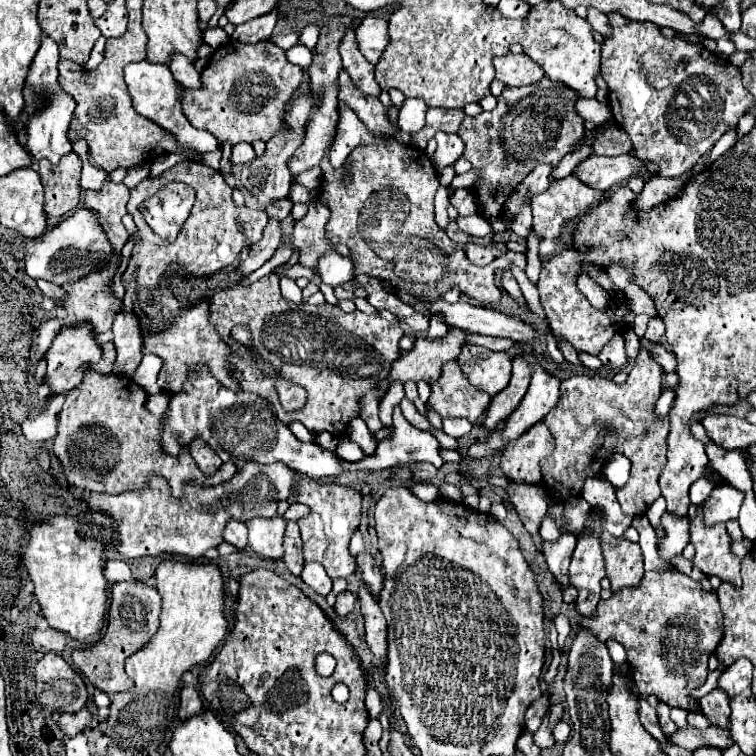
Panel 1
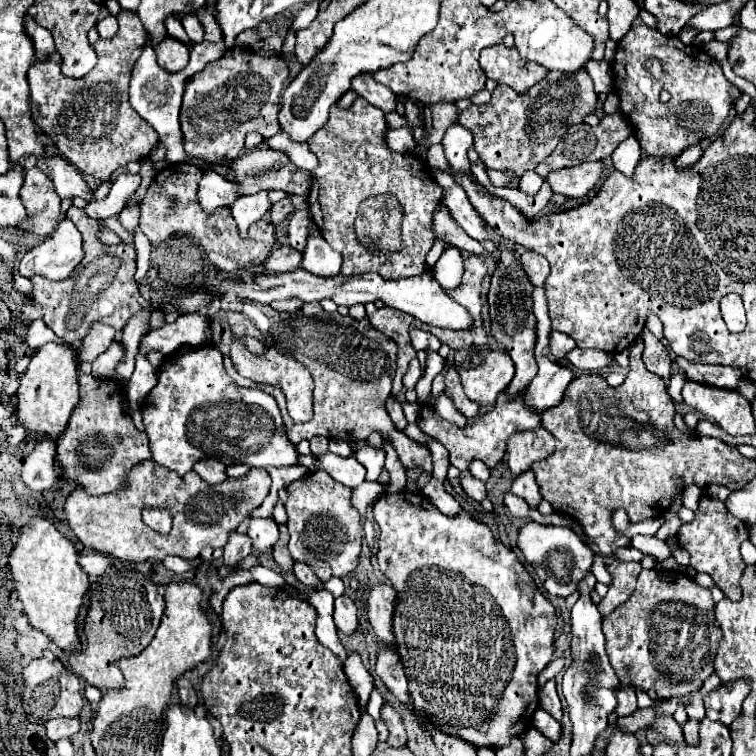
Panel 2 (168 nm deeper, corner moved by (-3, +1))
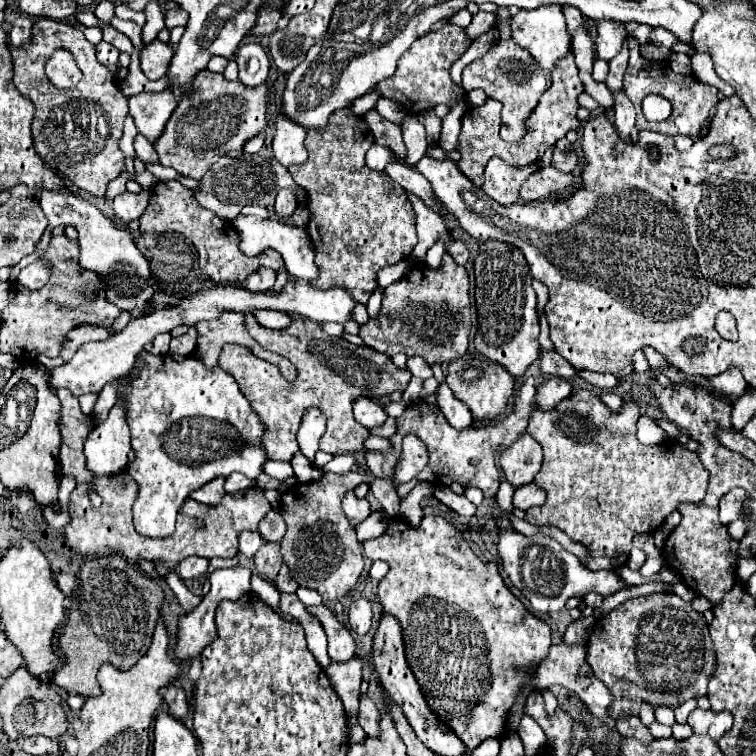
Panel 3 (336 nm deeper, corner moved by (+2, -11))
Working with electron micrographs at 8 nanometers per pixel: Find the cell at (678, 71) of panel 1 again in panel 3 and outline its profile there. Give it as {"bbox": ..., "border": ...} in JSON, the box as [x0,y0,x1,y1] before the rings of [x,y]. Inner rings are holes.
{"bbox":[623,38,719,142],"border":[[[627,38],[627,44],[629,44],[629,66],[627,66],[627,72],[625,72],[625,78],[623,78],[623,91],[627,94],[627,98],[633,102],[635,110],[637,110],[637,124],[635,124],[635,128],[631,132],[631,140],[635,142],[637,136],[639,136],[639,132],[643,132],[643,130],[661,132],[661,134],[671,136],[671,138],[675,138],[675,136],[689,136],[689,138],[697,140],[705,132],[703,128],[707,126],[715,104],[719,104],[719,92],[713,86],[707,86],[707,84],[695,80],[693,76],[675,74],[671,68],[661,66],[655,60],[647,60],[639,52],[639,42],[635,38]],[[647,94],[659,94],[659,96],[667,98],[673,104],[673,112],[671,112],[671,116],[665,122],[651,124],[643,116],[641,100]]]}

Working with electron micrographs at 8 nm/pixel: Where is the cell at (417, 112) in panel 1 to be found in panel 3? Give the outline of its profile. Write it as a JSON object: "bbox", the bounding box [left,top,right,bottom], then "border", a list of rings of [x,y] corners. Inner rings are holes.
{"bbox":[365,144,399,172],"border":[[[373,144],[373,146],[369,148],[365,160],[367,160],[369,168],[371,168],[371,170],[377,170],[377,172],[385,170],[391,162],[399,162],[399,158],[395,158],[395,154],[393,154],[387,146],[379,146],[379,144]]]}

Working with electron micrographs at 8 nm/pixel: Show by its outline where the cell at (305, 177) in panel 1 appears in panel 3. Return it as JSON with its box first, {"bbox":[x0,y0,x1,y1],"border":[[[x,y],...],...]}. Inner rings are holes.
{"bbox":[273,114,307,168],"border":[[[283,114],[277,116],[275,122],[277,130],[275,130],[275,138],[273,138],[273,156],[279,164],[283,164],[285,168],[297,164],[305,164],[307,162],[307,150],[303,146],[305,140],[305,128],[293,124],[291,120],[287,120]]]}

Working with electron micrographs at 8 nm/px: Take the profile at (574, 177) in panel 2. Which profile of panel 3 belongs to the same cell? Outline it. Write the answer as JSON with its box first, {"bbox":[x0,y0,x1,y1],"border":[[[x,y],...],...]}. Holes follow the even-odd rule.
{"bbox":[519,166,575,202],"border":[[[553,166],[547,168],[539,168],[537,172],[533,172],[527,182],[521,186],[519,196],[525,202],[537,202],[537,200],[545,200],[553,194],[563,194],[563,192],[571,192],[575,186],[575,176],[573,174],[563,174]]]}

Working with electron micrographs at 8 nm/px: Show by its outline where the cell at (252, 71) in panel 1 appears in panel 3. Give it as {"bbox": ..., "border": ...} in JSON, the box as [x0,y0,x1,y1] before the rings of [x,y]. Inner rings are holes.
{"bbox":[155,68,267,180],"border":[[[205,68],[195,76],[191,92],[181,98],[163,134],[155,142],[159,162],[189,178],[201,180],[219,156],[241,156],[243,144],[267,126],[267,96],[267,82],[259,84],[259,88],[247,88],[239,80],[227,80],[223,74],[215,74]]]}

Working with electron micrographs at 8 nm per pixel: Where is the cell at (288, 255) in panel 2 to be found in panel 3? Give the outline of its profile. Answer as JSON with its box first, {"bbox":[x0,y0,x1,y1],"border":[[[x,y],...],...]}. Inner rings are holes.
{"bbox":[245,268,277,292],"border":[[[259,268],[257,272],[253,272],[247,280],[245,280],[245,288],[251,292],[265,292],[271,290],[275,284],[277,272],[271,268]]]}

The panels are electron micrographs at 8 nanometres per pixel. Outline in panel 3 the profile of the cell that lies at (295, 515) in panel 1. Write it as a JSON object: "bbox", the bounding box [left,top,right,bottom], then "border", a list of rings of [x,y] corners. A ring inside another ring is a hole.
{"bbox":[259,510,285,542],"border":[[[271,510],[267,512],[267,516],[259,522],[259,534],[267,540],[267,542],[281,542],[283,534],[285,534],[285,524],[283,524],[283,518],[281,518],[281,512],[279,510]]]}

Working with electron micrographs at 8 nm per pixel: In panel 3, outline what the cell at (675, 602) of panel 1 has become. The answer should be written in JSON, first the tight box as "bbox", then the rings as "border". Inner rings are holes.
{"bbox":[587,592,715,720],"border":[[[653,592],[631,598],[597,620],[587,640],[587,662],[613,694],[609,716],[619,720],[637,716],[639,704],[647,698],[655,700],[653,706],[675,700],[669,704],[675,708],[677,702],[707,694],[707,682],[715,670],[715,652],[707,622],[701,612],[693,610],[691,602],[673,592]]]}

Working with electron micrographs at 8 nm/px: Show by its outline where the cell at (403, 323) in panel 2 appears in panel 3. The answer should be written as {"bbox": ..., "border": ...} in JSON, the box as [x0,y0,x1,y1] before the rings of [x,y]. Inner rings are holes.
{"bbox":[361,254,469,364],"border":[[[445,254],[443,268],[433,270],[427,264],[413,266],[407,276],[383,292],[381,314],[361,326],[361,340],[393,358],[395,354],[423,356],[429,364],[443,364],[461,358],[469,348],[469,274],[463,266]]]}

